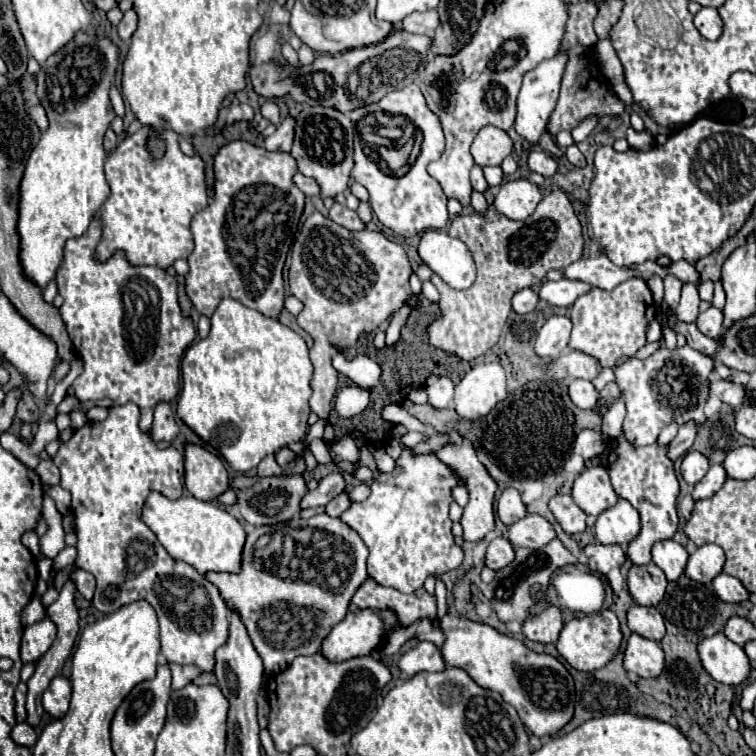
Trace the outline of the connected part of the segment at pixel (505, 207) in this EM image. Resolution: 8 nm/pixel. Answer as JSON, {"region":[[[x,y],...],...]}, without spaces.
{"region":[[[514,179],[500,187],[494,197],[494,207],[508,219],[526,219],[542,201],[542,193],[536,183],[528,179]]]}

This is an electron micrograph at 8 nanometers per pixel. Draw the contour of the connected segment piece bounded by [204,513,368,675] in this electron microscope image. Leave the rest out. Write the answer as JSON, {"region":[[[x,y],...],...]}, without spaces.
{"region":[[[322,513],[312,519],[292,519],[288,523],[288,535],[294,539],[294,555],[274,555],[270,561],[262,561],[254,551],[256,541],[266,533],[272,533],[270,525],[256,527],[248,533],[240,573],[206,573],[204,577],[218,587],[226,607],[240,615],[264,661],[264,671],[272,675],[284,671],[286,663],[290,665],[298,655],[320,651],[324,637],[344,619],[352,595],[368,577],[368,547],[344,521]]]}

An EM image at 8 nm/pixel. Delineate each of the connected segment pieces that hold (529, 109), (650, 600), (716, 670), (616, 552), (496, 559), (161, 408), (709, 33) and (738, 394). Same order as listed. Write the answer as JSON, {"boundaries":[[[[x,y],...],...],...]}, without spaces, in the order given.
{"boundaries":[[[[558,53],[552,59],[546,59],[544,63],[540,63],[536,69],[528,71],[522,79],[522,91],[518,95],[518,115],[516,115],[516,123],[514,129],[520,137],[526,137],[526,141],[530,141],[532,145],[538,143],[540,135],[546,129],[546,123],[556,107],[556,99],[558,99],[558,91],[560,91],[560,79],[566,67],[566,55]]],[[[654,563],[632,565],[626,577],[628,591],[638,605],[658,605],[666,591],[666,575]]],[[[716,633],[698,643],[702,667],[724,685],[740,685],[750,673],[750,661],[744,649],[732,643],[724,633]]],[[[598,541],[586,545],[582,551],[588,557],[588,567],[602,575],[606,575],[614,567],[620,567],[626,557],[626,553],[618,545],[602,545]]],[[[494,537],[486,549],[486,567],[498,571],[512,563],[514,547],[506,537]]],[[[158,403],[154,409],[154,421],[150,427],[152,441],[172,441],[178,435],[178,425],[174,421],[174,413],[168,403]]],[[[702,7],[702,11],[694,15],[694,25],[696,25],[696,29],[700,31],[702,37],[714,41],[714,39],[718,39],[718,37],[722,35],[724,21],[722,21],[722,17],[718,15],[718,9]]],[[[712,379],[710,381],[710,395],[720,397],[724,403],[730,407],[740,407],[740,403],[746,399],[746,391],[742,385],[736,385],[732,381],[722,381],[722,379]]]]}

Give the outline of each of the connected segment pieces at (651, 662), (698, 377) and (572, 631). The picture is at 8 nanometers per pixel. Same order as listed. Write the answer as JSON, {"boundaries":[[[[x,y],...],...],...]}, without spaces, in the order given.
{"boundaries":[[[[632,633],[624,649],[624,669],[634,671],[638,677],[658,677],[662,667],[664,651],[660,649],[660,645]]],[[[684,345],[674,351],[660,347],[648,359],[630,359],[616,369],[616,383],[626,395],[628,415],[624,419],[624,435],[636,445],[656,443],[662,427],[676,421],[684,425],[694,419],[698,425],[704,423],[704,405],[708,399],[708,375],[714,369],[714,361],[708,355],[698,353],[696,349]]],[[[602,609],[598,613],[576,617],[564,623],[560,637],[556,641],[556,649],[570,663],[570,667],[578,671],[596,671],[616,655],[620,643],[622,643],[622,631],[616,615],[610,609]]]]}

